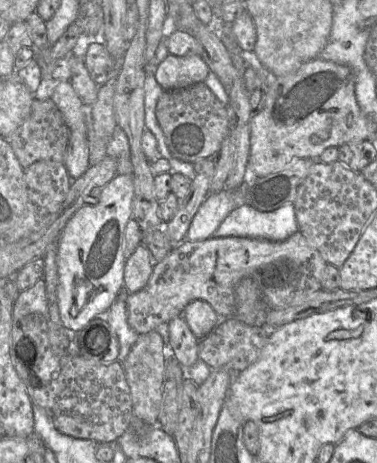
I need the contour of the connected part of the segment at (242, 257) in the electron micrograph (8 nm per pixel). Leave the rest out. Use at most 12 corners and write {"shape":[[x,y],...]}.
{"shape":[[300,231],[284,241],[182,241],[130,293],[138,334],[193,300],[234,316],[257,282],[271,309],[322,289],[327,262]]}

